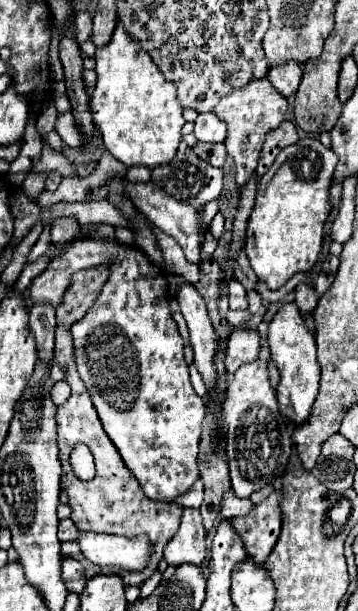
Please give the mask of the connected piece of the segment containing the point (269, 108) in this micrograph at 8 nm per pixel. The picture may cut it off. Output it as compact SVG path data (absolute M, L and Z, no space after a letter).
M254 79L242 89L232 91L228 97L224 97L216 107L214 115L218 115L222 121L228 125L228 135L226 135L226 151L234 159L236 165L236 177L238 177L238 187L242 187L252 173L256 171L258 165L258 155L264 143L264 137L268 131L276 129L282 121L285 120L288 103L286 98L282 97L268 79Z

